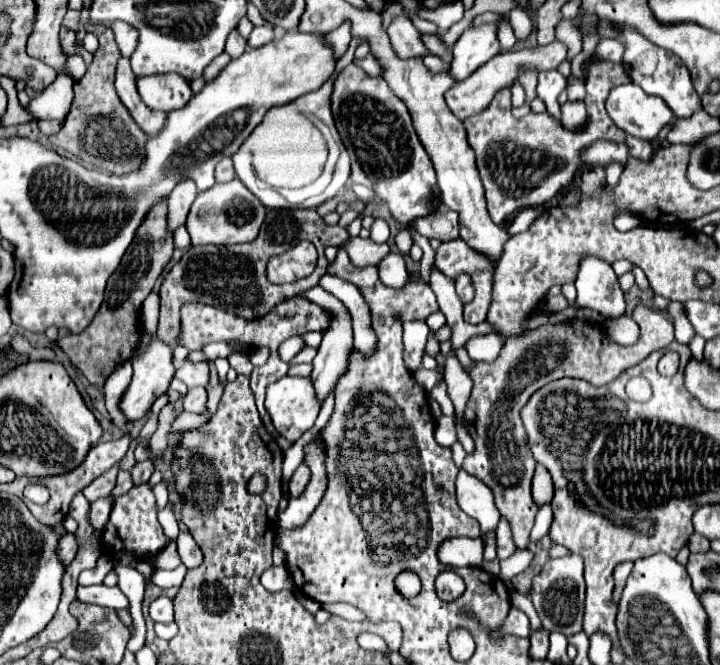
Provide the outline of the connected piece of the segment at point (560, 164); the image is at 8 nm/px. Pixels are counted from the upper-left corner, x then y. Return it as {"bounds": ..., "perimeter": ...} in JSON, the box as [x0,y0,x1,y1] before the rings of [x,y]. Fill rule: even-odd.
{"bounds":[465,56,631,224],"perimeter":[[[597,56],[591,58],[585,76],[585,108],[587,122],[581,130],[569,130],[561,120],[553,118],[549,112],[527,114],[523,118],[513,118],[511,114],[511,92],[509,88],[499,90],[493,102],[481,112],[465,120],[465,130],[469,146],[477,154],[477,170],[481,174],[487,198],[487,210],[495,224],[505,224],[519,208],[543,206],[561,188],[569,186],[583,166],[581,154],[597,140],[625,142],[625,132],[617,130],[613,120],[605,114],[605,98],[611,88],[621,84],[631,84],[631,76],[625,72],[623,64],[611,64]]]}

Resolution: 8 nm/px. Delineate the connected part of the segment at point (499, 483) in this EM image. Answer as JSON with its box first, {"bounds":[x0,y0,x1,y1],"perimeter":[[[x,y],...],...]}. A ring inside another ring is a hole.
{"bounds":[463,306,673,548],"perimeter":[[[637,306],[633,312],[633,320],[641,326],[641,338],[635,346],[629,348],[613,344],[599,324],[589,324],[585,320],[547,322],[525,334],[525,338],[505,340],[505,348],[501,350],[497,360],[471,362],[471,366],[465,366],[465,372],[473,380],[471,398],[465,410],[465,426],[475,442],[475,452],[465,458],[463,468],[493,490],[495,506],[509,520],[517,548],[527,548],[535,514],[539,512],[539,506],[531,496],[535,458],[529,450],[519,410],[535,390],[553,380],[569,376],[585,380],[593,386],[603,386],[619,378],[619,374],[623,374],[627,368],[643,362],[651,352],[663,350],[673,342],[673,322],[667,320],[661,312],[647,306]],[[535,358],[539,358],[541,362],[539,368],[535,366]],[[515,384],[519,386],[519,390],[511,390],[511,386]],[[503,396],[511,400],[499,402]]]}

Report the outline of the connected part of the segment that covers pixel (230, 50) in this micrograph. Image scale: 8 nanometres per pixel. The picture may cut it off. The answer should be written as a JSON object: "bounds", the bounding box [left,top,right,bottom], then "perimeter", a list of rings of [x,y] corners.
{"bounds":[225,28,247,58],"perimeter":[[[233,28],[233,32],[231,32],[231,34],[229,34],[229,38],[227,38],[225,52],[227,52],[231,58],[237,58],[237,56],[241,56],[241,54],[245,52],[245,48],[247,48],[245,38],[241,38],[241,36],[239,36],[239,32],[237,32],[237,28]]]}

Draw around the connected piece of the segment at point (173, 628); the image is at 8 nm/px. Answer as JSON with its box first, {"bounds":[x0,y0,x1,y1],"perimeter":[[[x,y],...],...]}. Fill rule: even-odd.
{"bounds":[155,622,178,640],"perimeter":[[[171,622],[169,624],[155,624],[155,633],[158,638],[163,640],[170,640],[172,639],[178,632],[178,626],[175,622]]]}

